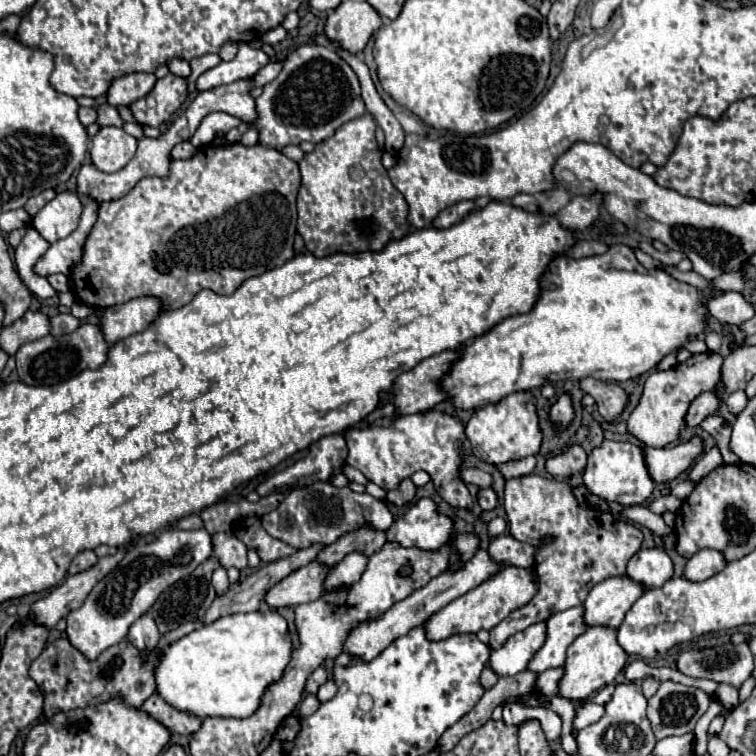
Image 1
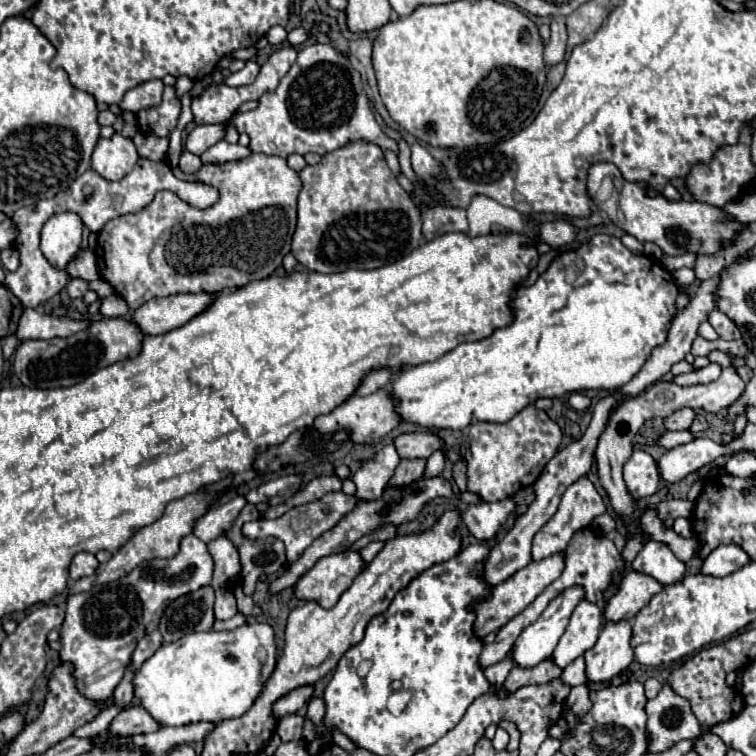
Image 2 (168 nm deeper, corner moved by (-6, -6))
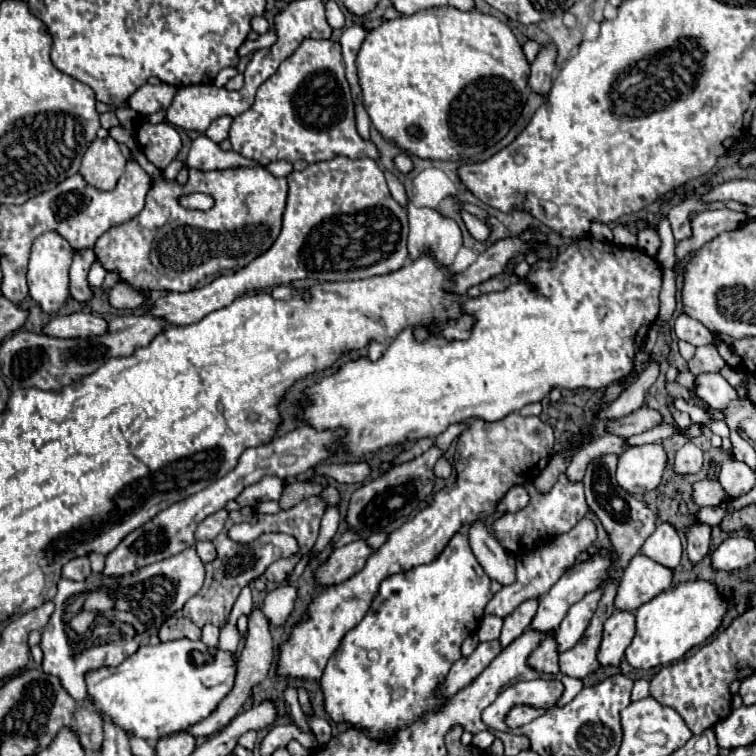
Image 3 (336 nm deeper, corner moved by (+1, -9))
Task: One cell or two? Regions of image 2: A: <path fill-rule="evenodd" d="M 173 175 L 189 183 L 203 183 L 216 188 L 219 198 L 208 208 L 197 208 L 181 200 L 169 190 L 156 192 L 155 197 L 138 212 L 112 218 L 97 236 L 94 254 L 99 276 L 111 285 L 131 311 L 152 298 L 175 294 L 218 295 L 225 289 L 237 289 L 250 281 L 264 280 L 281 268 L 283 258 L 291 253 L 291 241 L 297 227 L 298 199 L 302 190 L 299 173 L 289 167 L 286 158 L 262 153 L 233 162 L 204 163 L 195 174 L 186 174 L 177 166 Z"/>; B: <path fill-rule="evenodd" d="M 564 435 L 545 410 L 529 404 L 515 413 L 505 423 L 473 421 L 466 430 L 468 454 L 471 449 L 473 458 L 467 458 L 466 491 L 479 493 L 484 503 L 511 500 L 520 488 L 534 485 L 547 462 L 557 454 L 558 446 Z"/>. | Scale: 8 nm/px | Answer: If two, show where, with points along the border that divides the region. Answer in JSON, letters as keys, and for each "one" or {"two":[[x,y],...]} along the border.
{"A":"one","B":"one"}

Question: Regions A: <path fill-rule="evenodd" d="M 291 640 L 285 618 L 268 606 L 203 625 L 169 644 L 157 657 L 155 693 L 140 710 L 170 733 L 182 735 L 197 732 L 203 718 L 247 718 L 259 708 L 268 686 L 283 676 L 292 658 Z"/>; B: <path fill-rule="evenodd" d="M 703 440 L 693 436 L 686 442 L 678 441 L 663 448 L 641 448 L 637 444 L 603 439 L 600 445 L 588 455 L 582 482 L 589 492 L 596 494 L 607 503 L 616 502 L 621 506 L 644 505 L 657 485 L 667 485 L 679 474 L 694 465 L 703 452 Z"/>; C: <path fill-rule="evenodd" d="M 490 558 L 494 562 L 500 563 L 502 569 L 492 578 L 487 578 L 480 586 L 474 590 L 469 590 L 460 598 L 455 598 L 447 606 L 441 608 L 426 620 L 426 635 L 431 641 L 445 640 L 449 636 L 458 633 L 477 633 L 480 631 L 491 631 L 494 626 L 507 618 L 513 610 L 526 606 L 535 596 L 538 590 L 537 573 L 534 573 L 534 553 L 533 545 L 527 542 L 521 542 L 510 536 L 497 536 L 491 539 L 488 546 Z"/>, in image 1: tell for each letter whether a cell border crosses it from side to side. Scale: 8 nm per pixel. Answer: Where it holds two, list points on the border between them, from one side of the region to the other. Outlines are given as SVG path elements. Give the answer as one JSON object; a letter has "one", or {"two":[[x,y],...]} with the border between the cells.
{"A":{"two":[[155,693],[180,711],[186,711],[195,715],[201,721]]},"B":{"two":[[644,449],[643,455],[646,470],[657,484]]},"C":{"two":[[502,567],[506,565],[531,567]]}}

